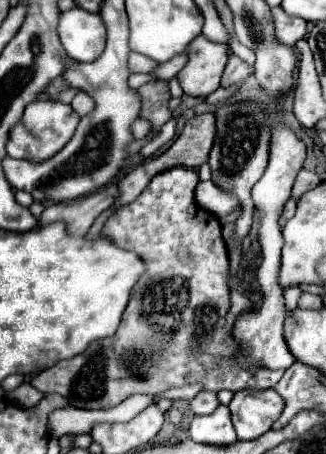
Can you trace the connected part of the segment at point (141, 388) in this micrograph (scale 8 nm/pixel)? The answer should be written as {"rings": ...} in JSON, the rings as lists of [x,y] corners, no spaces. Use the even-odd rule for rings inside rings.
{"rings":[[[172,168],[152,178],[146,190],[130,204],[122,206],[110,216],[102,228],[102,234],[112,238],[120,248],[136,252],[146,262],[146,272],[132,288],[130,302],[124,310],[122,322],[114,336],[96,340],[88,350],[76,358],[60,360],[56,366],[42,370],[32,378],[32,386],[44,394],[62,394],[76,408],[114,408],[132,394],[160,394],[186,382],[204,382],[206,390],[266,390],[274,388],[284,372],[266,368],[240,368],[230,358],[236,350],[230,336],[224,336],[224,318],[230,308],[228,298],[228,252],[222,240],[222,224],[208,210],[194,206],[196,174],[192,168]],[[170,216],[206,216],[206,232],[194,232],[196,226],[170,224]]]}

